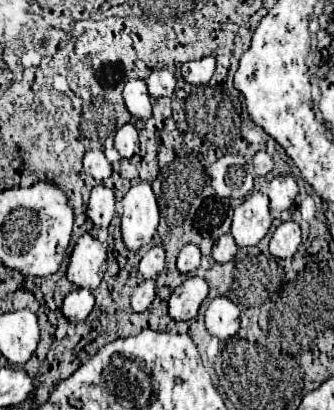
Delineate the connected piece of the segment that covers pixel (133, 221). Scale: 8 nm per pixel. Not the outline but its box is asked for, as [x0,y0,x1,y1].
[122,180,160,250]

